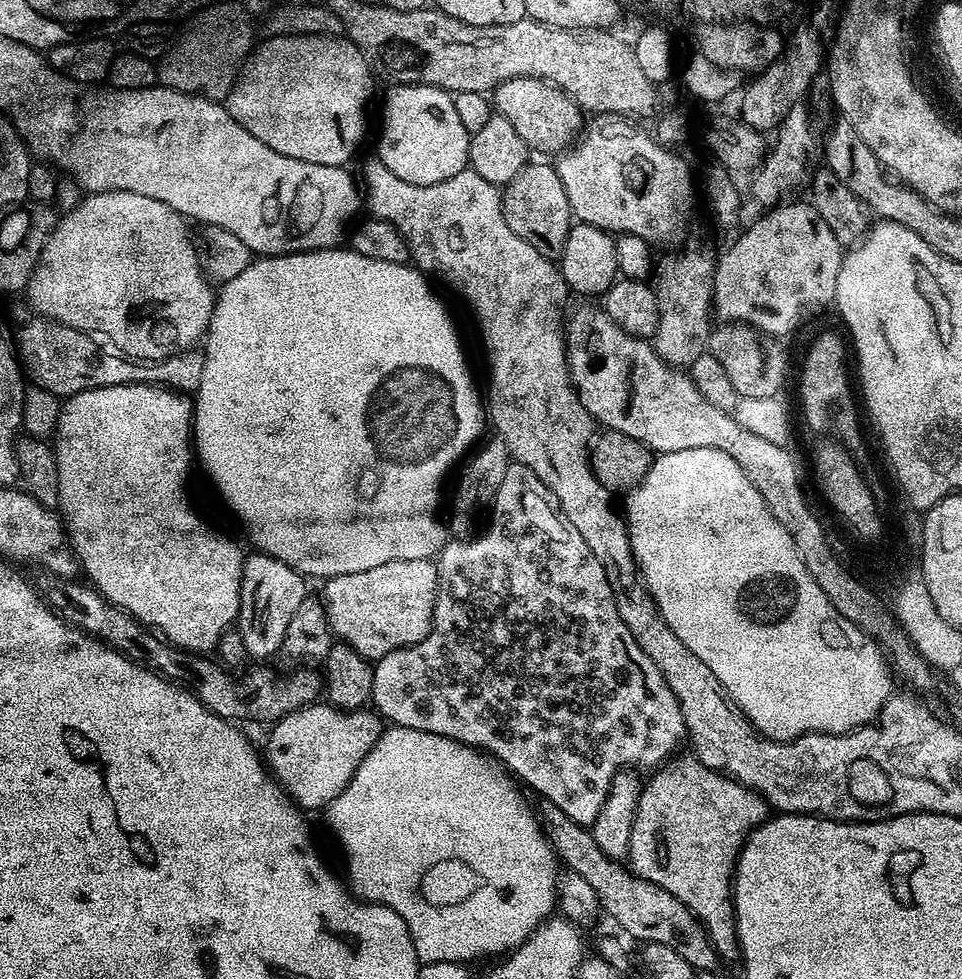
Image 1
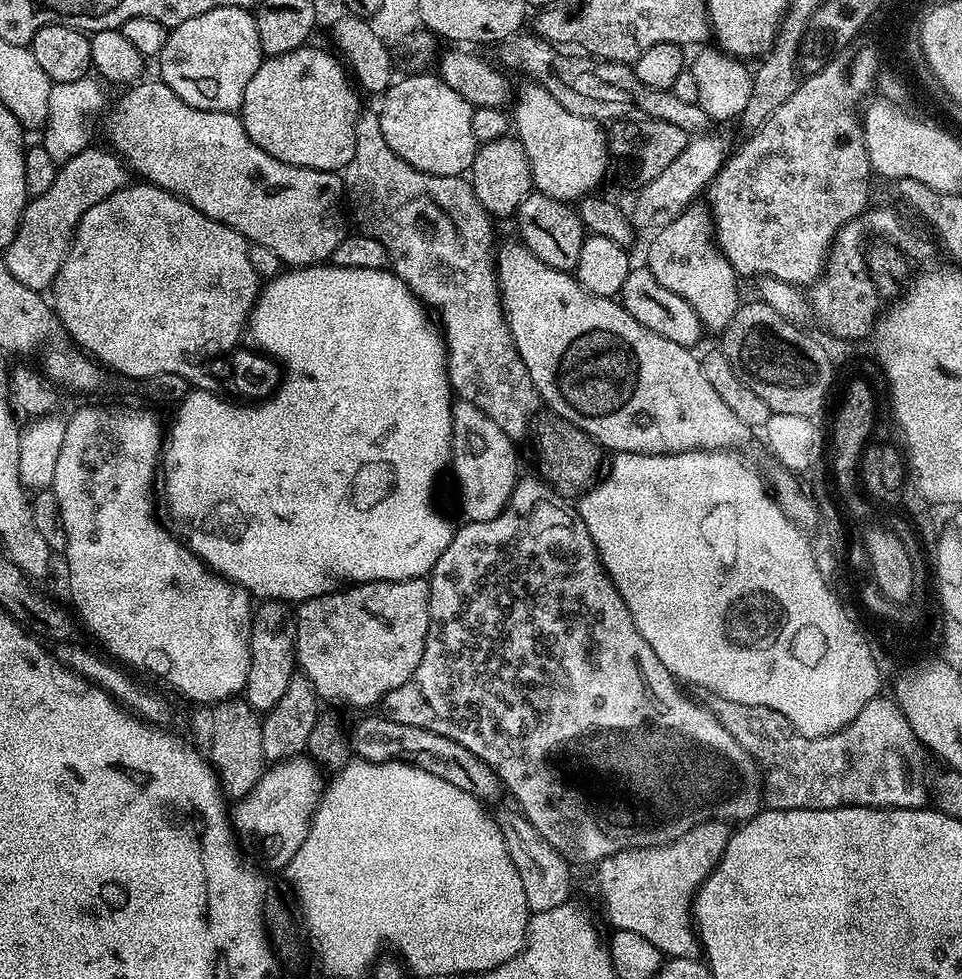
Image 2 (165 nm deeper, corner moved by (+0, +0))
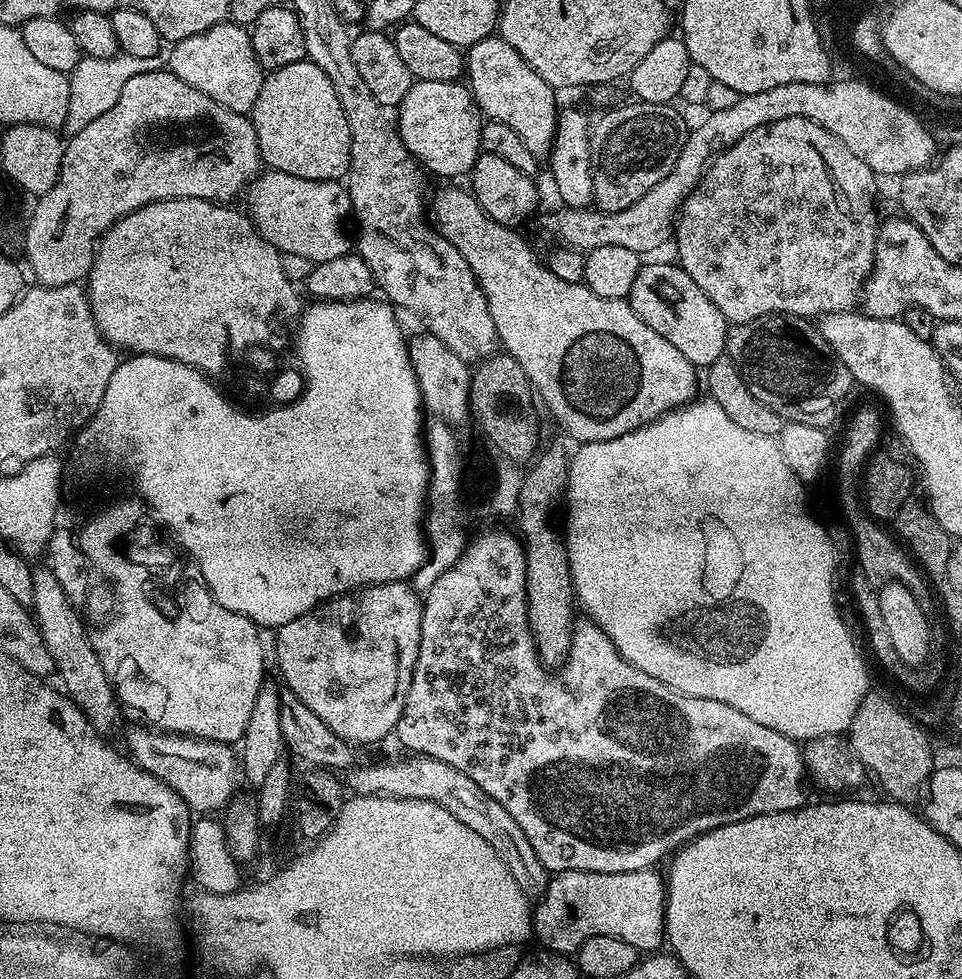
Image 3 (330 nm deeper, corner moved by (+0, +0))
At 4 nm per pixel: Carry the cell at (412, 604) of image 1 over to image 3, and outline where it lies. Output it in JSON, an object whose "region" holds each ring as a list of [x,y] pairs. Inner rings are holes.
{"region":[[[408,582],[374,584],[343,596],[323,601],[306,614],[275,629],[276,664],[284,675],[287,691],[292,692],[330,730],[353,746],[372,744],[396,727],[410,690],[420,649],[422,600]]]}

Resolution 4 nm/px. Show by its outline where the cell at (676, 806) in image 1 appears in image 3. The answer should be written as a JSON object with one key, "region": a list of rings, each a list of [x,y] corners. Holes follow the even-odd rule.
{"region":[[[655,867],[629,872],[570,870],[553,875],[532,914],[535,939],[540,939],[549,953],[572,954],[592,935],[613,935],[634,946],[640,954],[655,953],[659,949],[656,947],[666,940],[666,880],[656,871]]]}

